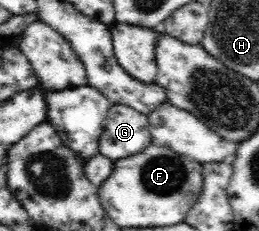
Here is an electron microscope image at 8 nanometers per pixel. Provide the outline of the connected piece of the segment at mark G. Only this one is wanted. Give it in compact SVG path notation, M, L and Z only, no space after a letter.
M123 104L113 105L99 137L99 153L113 161L120 160L141 153L151 144L148 116Z

